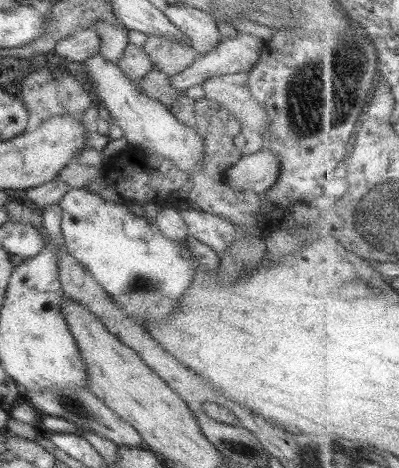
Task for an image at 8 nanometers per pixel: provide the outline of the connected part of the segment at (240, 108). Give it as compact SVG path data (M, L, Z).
M248 73L219 74L201 82L205 97L219 102L230 110L240 124L263 134L267 130L267 112L259 101L251 95L248 85Z

